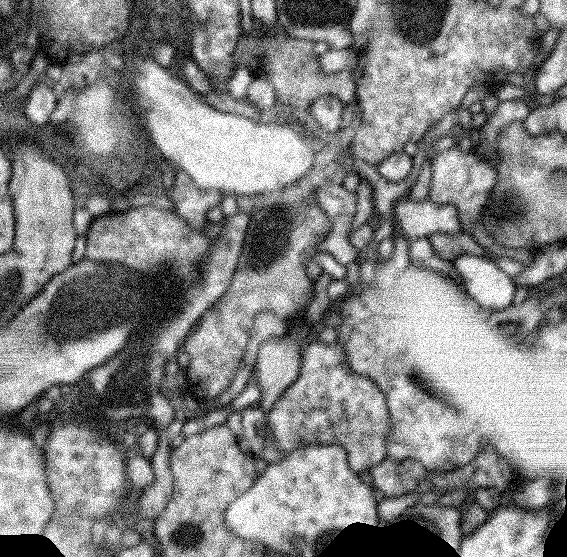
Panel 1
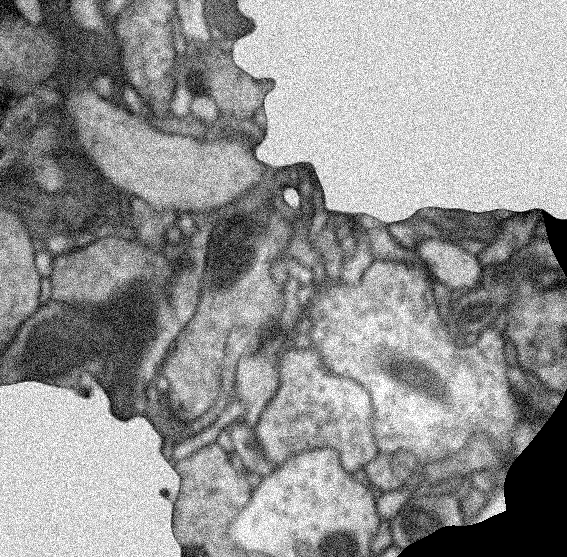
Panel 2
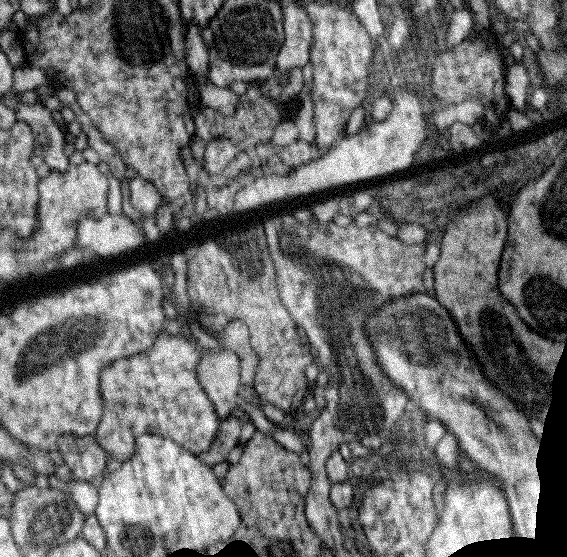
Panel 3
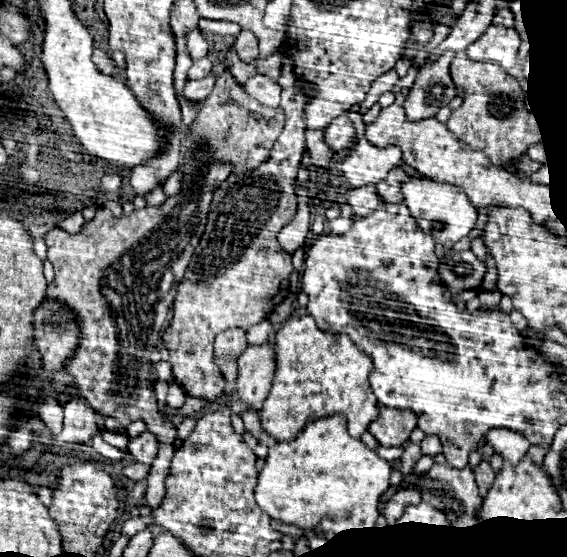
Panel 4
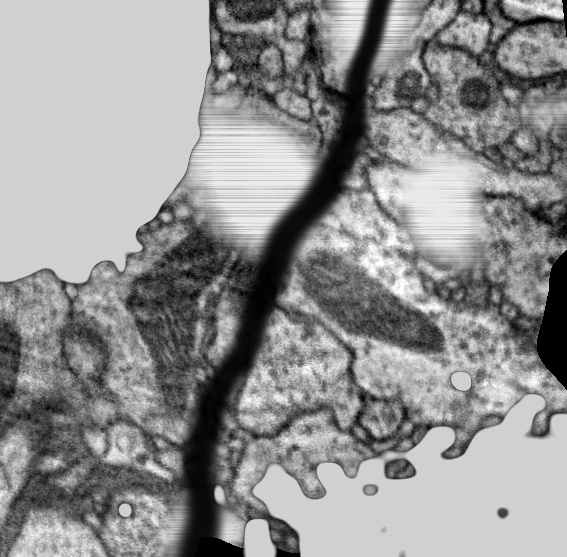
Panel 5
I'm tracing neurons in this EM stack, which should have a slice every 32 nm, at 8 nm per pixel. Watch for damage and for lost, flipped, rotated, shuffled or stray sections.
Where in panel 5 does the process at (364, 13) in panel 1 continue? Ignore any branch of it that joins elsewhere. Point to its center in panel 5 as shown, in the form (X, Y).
(298, 25)

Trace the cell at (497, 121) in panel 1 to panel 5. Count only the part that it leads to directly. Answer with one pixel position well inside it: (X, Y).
(402, 83)

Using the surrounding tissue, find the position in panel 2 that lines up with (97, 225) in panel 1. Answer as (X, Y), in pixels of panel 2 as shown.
(59, 264)

